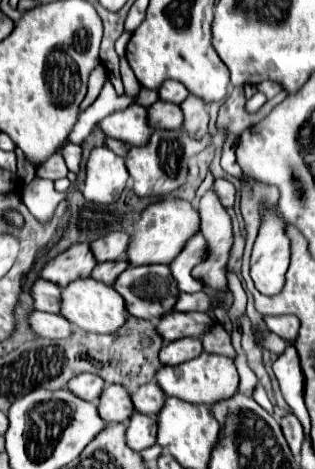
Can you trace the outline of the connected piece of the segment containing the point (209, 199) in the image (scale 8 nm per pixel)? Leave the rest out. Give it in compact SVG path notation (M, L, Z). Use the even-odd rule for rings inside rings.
M212 189L202 197L198 205L198 215L200 235L204 235L206 239L206 259L192 269L192 275L202 279L202 283L214 291L226 291L226 263L232 249L230 215L226 213Z

